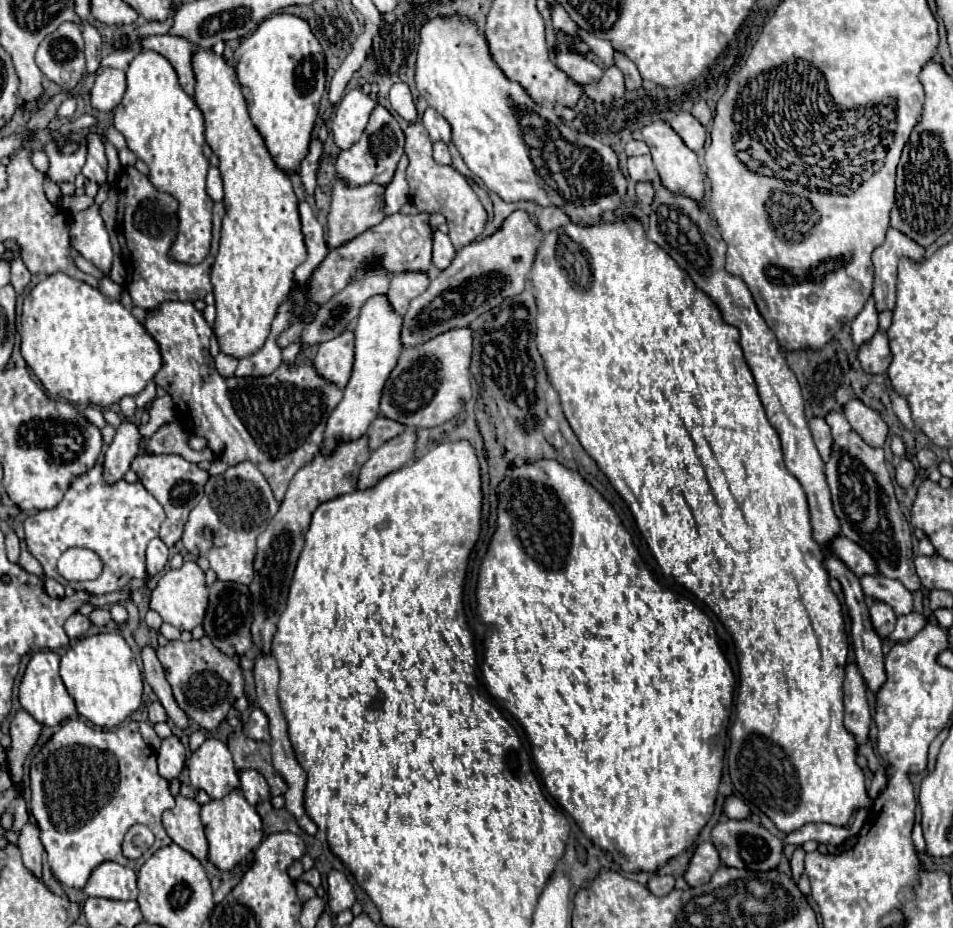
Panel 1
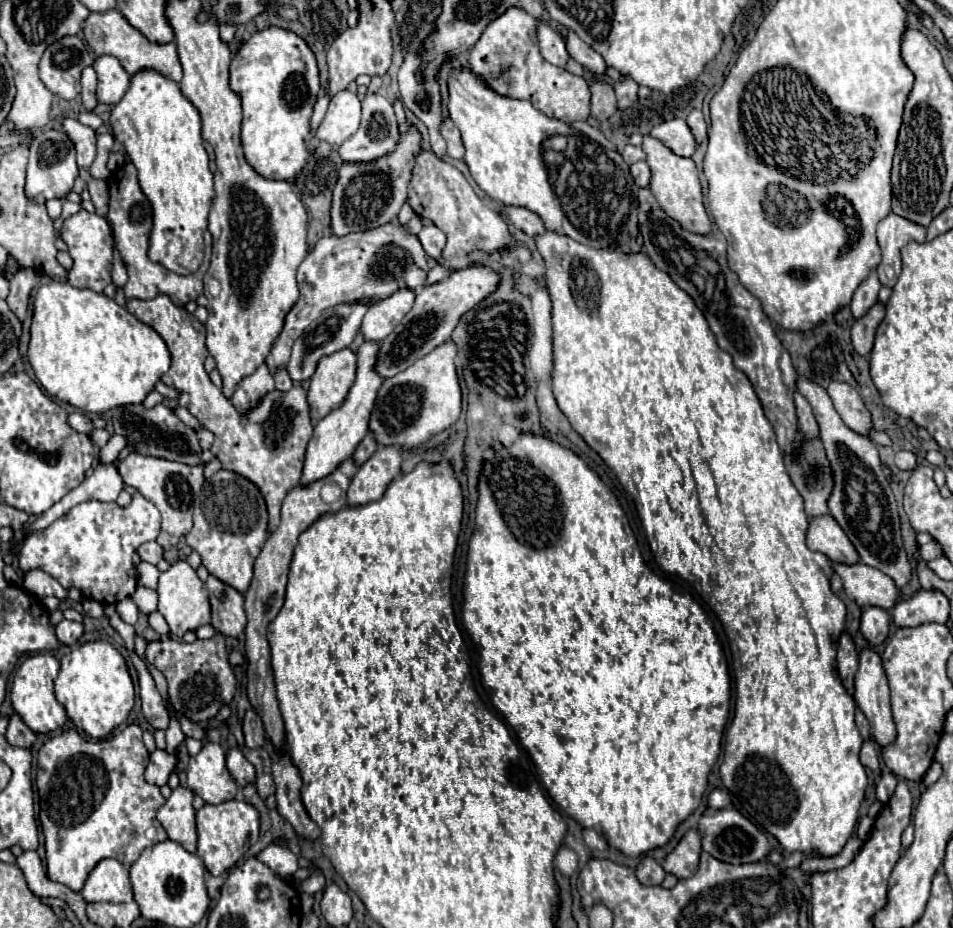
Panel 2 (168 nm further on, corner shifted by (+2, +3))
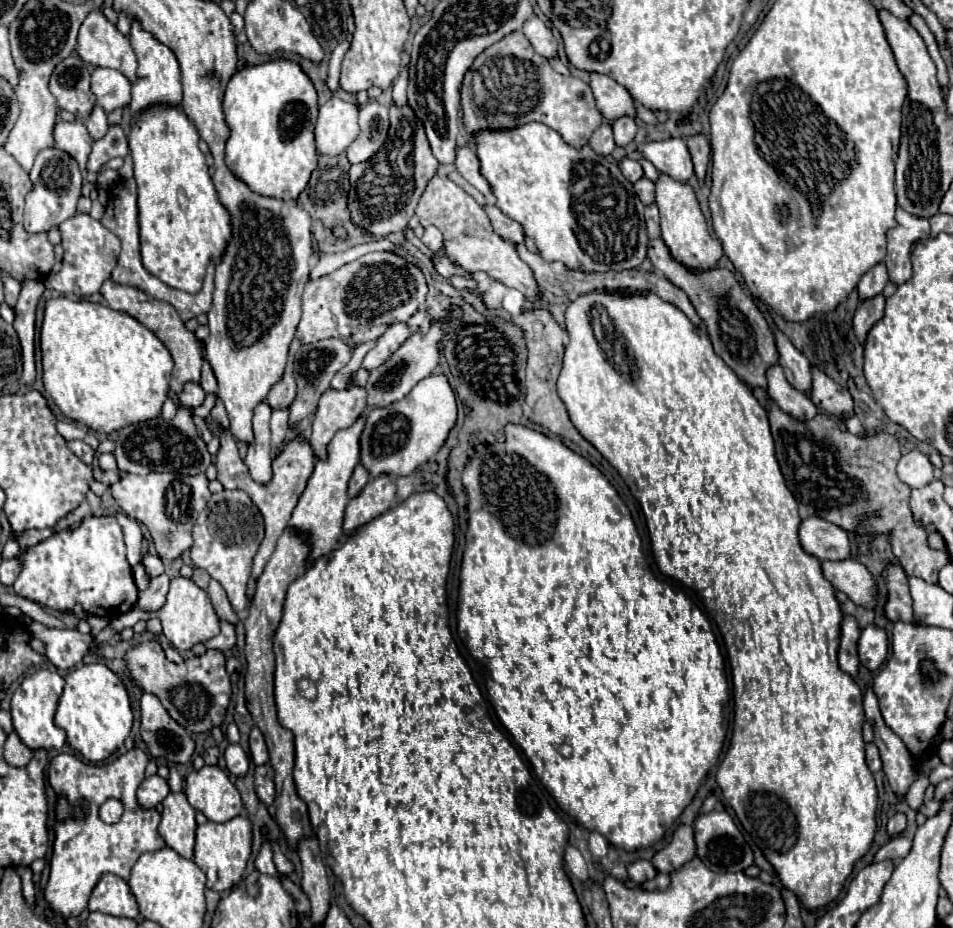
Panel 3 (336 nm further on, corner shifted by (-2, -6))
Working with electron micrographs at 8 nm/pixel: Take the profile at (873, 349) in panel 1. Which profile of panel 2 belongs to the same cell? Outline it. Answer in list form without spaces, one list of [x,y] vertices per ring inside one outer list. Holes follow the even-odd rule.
[[[878,301],[876,305],[870,307],[870,311],[866,315],[862,315],[860,319],[854,321],[852,345],[860,355],[868,355],[872,351],[874,335],[876,335],[876,329],[878,329],[882,319],[884,319],[884,305]]]

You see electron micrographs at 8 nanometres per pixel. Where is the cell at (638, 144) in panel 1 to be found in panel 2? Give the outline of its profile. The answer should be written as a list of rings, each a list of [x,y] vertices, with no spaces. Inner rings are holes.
[[[626,145],[626,147],[624,147],[624,151],[622,151],[622,157],[624,157],[624,161],[626,161],[628,165],[632,165],[632,163],[636,163],[636,161],[642,161],[646,155],[644,155],[642,147]]]

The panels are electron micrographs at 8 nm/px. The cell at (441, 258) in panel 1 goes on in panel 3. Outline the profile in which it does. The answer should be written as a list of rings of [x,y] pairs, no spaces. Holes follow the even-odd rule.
[[[428,226],[424,230],[424,236],[422,236],[422,244],[428,246],[432,252],[442,252],[444,248],[444,242],[442,242],[442,232],[434,226]]]

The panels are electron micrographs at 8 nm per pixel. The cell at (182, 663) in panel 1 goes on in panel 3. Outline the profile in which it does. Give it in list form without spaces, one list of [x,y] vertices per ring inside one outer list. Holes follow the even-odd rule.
[[[150,640],[130,648],[126,652],[126,662],[136,684],[146,692],[154,692],[162,700],[168,714],[188,732],[210,732],[214,726],[224,722],[232,696],[232,684],[226,672],[226,658],[220,650],[206,650],[204,656],[186,658],[176,664],[164,656],[158,642]]]

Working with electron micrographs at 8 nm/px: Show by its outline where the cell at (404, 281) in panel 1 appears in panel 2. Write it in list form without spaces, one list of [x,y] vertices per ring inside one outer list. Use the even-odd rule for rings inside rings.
[[[398,289],[392,297],[380,301],[378,305],[370,307],[362,321],[362,335],[364,341],[382,341],[394,327],[402,321],[402,317],[414,305],[414,293],[408,289]]]

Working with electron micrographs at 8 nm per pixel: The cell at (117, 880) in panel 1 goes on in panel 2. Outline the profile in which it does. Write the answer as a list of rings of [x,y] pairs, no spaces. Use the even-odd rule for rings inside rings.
[[[102,859],[88,875],[84,889],[80,893],[88,903],[94,901],[130,903],[132,883],[130,883],[128,869],[116,859]]]

